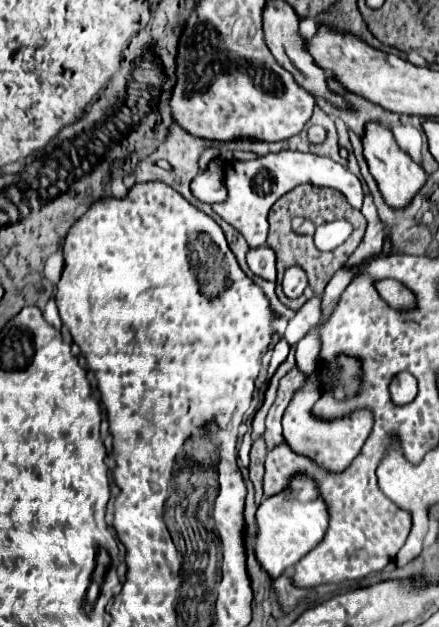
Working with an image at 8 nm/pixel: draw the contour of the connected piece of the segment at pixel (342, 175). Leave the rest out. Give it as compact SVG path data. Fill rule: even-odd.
M277 152L267 154L251 162L239 162L233 160L225 166L225 188L227 188L227 200L221 204L213 204L213 210L235 230L239 230L249 246L261 246L267 238L267 212L271 206L289 190L293 190L299 184L315 184L323 188L335 188L347 196L349 204L355 204L361 208L363 204L363 188L355 174L351 174L345 166L321 158L317 154L303 154L303 152Z

